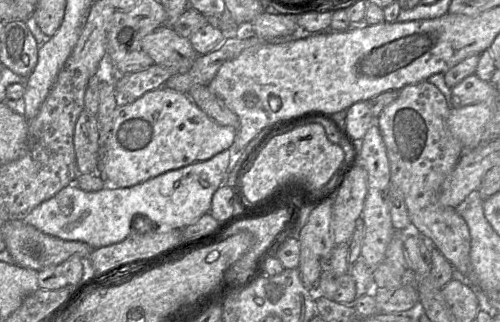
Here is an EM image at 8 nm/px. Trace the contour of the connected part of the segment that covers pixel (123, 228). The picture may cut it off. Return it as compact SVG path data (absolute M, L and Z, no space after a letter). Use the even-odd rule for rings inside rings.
M224 150L209 160L195 162L188 166L170 170L154 178L148 179L130 187L114 187L105 185L98 191L85 191L75 183L61 189L53 197L43 201L27 214L20 216L23 221L41 232L69 241L81 241L92 248L99 248L120 242L133 233L135 227L147 221L152 221L156 228L183 229L193 224L201 216L208 213L215 191L226 184L226 171L231 157L231 150Z

